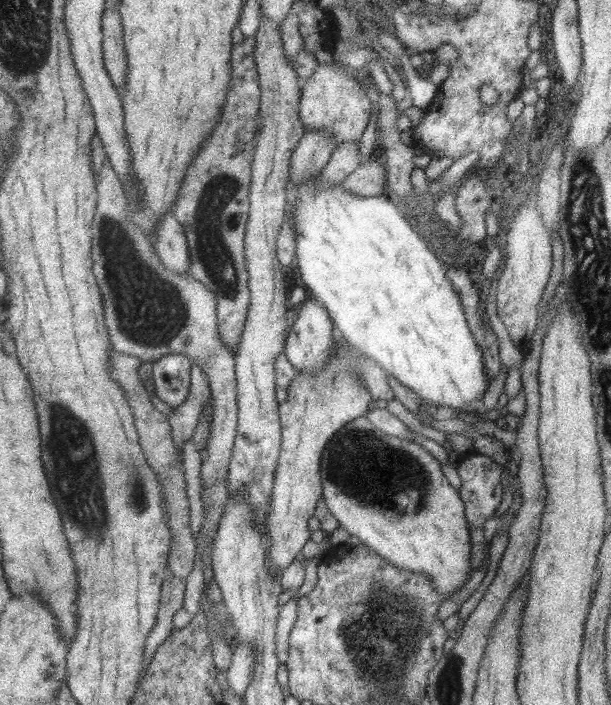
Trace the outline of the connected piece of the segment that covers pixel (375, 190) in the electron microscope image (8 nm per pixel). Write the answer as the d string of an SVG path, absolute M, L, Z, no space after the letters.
M377 153L364 164L356 167L356 170L346 177L342 186L348 190L349 194L358 197L384 195L388 188L385 182L387 180L386 171L383 158Z

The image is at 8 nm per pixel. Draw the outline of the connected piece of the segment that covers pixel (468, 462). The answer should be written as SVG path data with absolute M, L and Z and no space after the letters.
M484 455L470 456L458 463L461 487L458 494L465 504L465 517L470 527L485 526L503 500L500 475L502 466Z

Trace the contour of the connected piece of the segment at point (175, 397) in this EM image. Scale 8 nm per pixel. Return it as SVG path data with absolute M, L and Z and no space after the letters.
M168 354L153 361L152 371L157 396L169 406L181 406L191 390L192 360Z

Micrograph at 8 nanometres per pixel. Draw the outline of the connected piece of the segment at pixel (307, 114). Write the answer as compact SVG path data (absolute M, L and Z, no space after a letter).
M334 65L321 66L312 72L310 78L301 81L300 120L307 130L324 130L336 136L340 142L358 142L368 121L372 104L366 93L366 86L350 76L347 70Z

